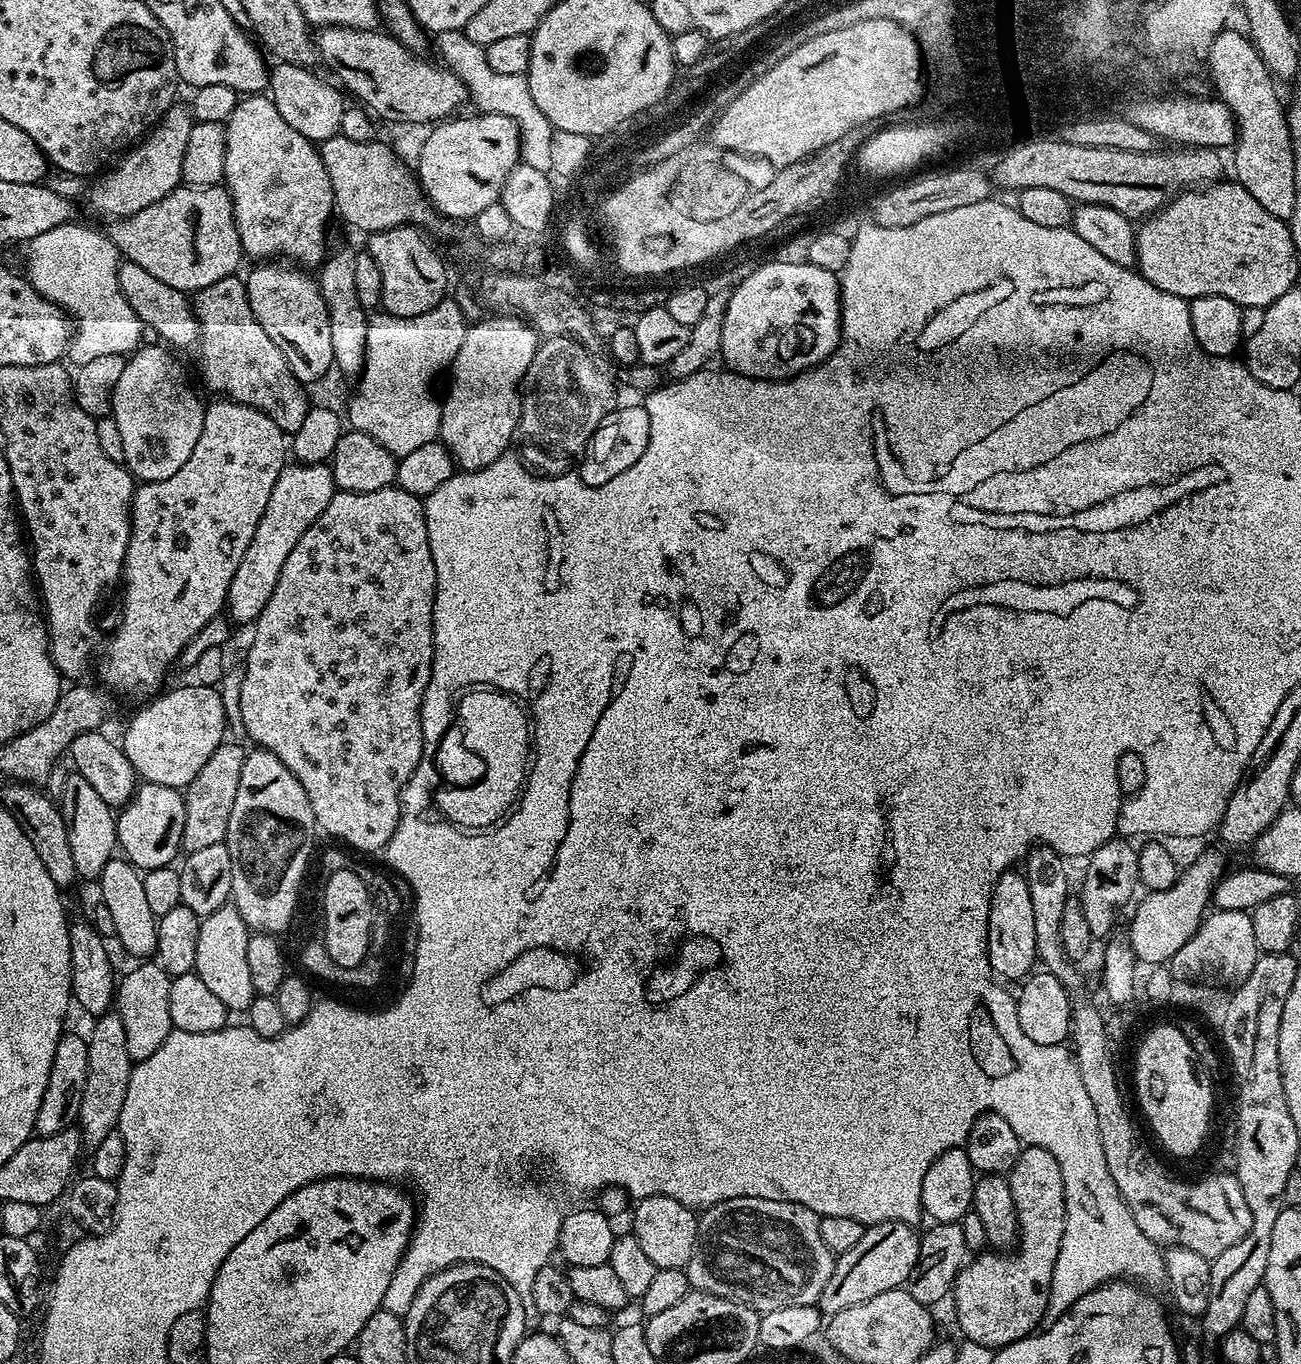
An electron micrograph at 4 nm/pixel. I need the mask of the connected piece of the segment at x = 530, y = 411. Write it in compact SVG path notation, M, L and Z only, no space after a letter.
M550 336L537 347L534 362L530 362L522 385L518 429L521 437L524 435L530 443L549 448L552 452L580 454L588 447L588 439L594 430L598 430L602 418L606 418L606 414L618 404L607 374L596 365L595 358L588 352L591 351L572 336Z

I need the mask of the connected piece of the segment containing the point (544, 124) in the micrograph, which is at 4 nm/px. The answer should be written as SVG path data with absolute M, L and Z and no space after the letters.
M463 29L458 31L442 31L435 35L438 52L442 56L441 63L454 73L467 86L469 99L474 102L479 113L500 113L516 121L520 127L521 161L543 172L552 172L551 145L555 128L549 119L542 114L530 92L525 75L497 73L490 67L486 59L485 47L471 42Z

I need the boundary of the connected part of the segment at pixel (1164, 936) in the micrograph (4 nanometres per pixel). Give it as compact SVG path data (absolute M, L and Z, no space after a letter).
M1204 852L1189 868L1181 871L1180 877L1168 890L1148 892L1145 900L1136 908L1128 924L1126 939L1128 947L1141 965L1164 966L1174 958L1178 950L1197 932L1214 900L1217 884L1224 879L1224 856L1220 852Z

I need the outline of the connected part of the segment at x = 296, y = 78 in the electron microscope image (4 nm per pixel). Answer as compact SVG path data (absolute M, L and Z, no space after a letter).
M277 63L268 77L268 88L274 106L278 106L278 114L282 114L282 119L293 130L298 130L302 138L319 142L340 135L346 101L345 93L335 83L327 84L322 77L315 76L312 71L311 67L302 64Z

